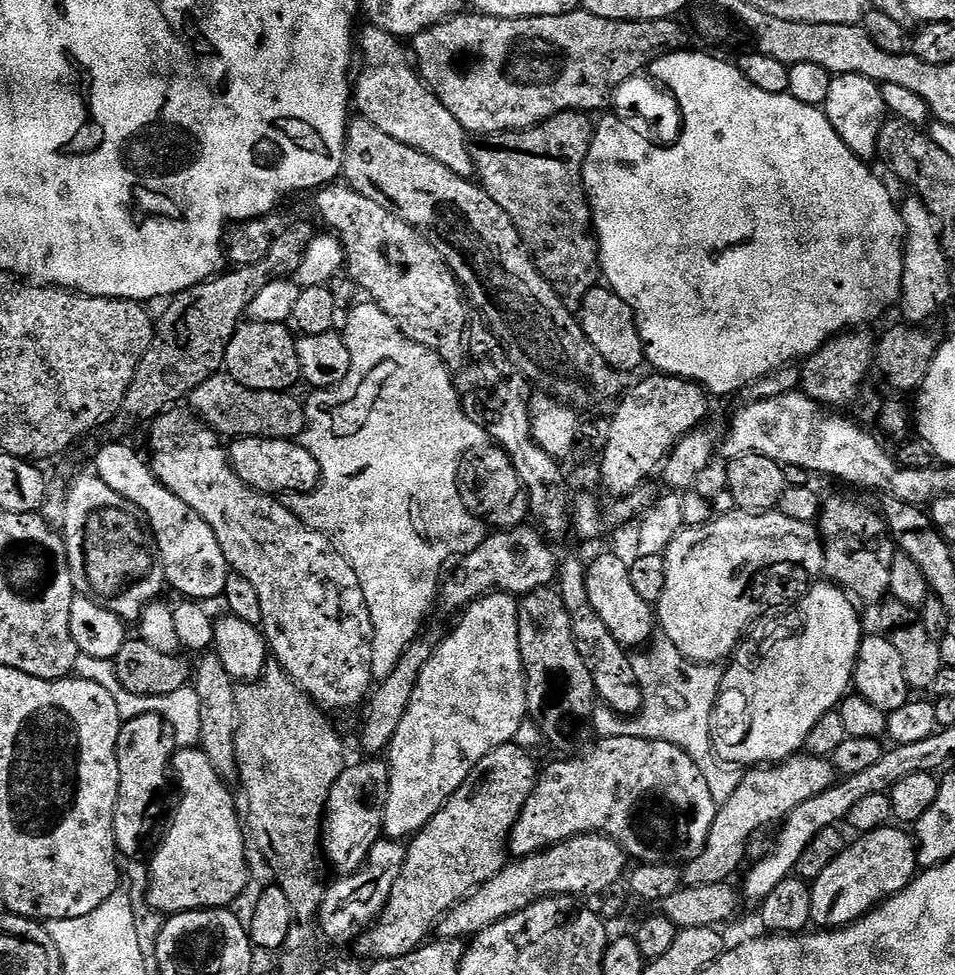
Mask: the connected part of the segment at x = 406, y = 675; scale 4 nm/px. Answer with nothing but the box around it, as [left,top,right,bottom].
[360,628,445,758]

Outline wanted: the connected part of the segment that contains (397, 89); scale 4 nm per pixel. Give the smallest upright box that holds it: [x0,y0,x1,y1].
[354,23,476,177]

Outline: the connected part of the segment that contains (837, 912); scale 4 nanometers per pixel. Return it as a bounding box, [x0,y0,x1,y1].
[810,826,918,930]

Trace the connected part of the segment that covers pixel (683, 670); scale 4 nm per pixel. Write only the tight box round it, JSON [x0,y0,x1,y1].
[590,636,745,805]

